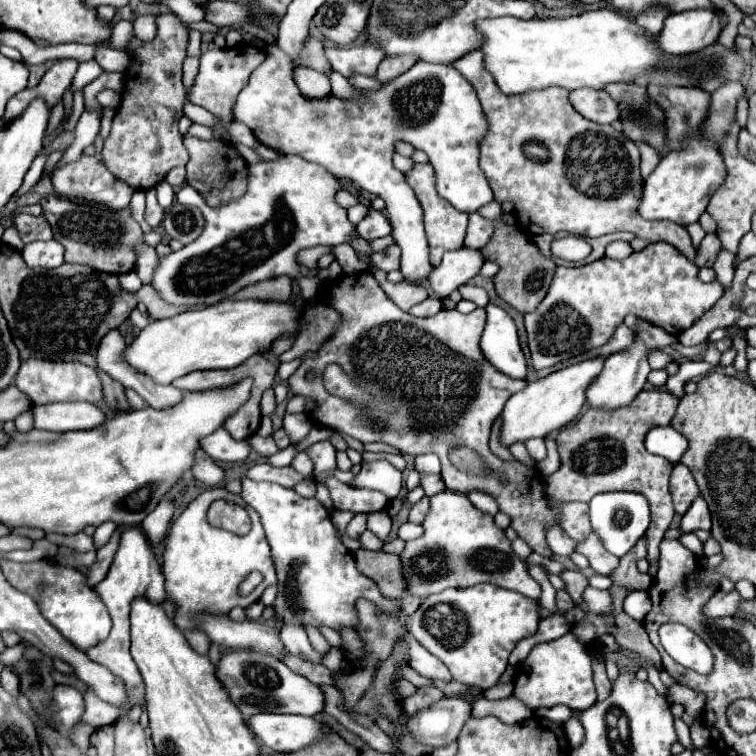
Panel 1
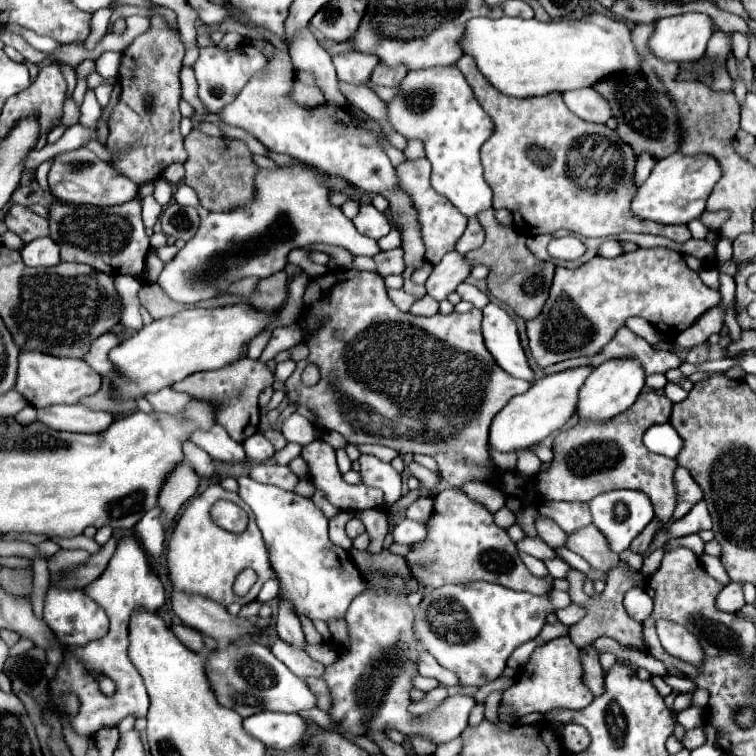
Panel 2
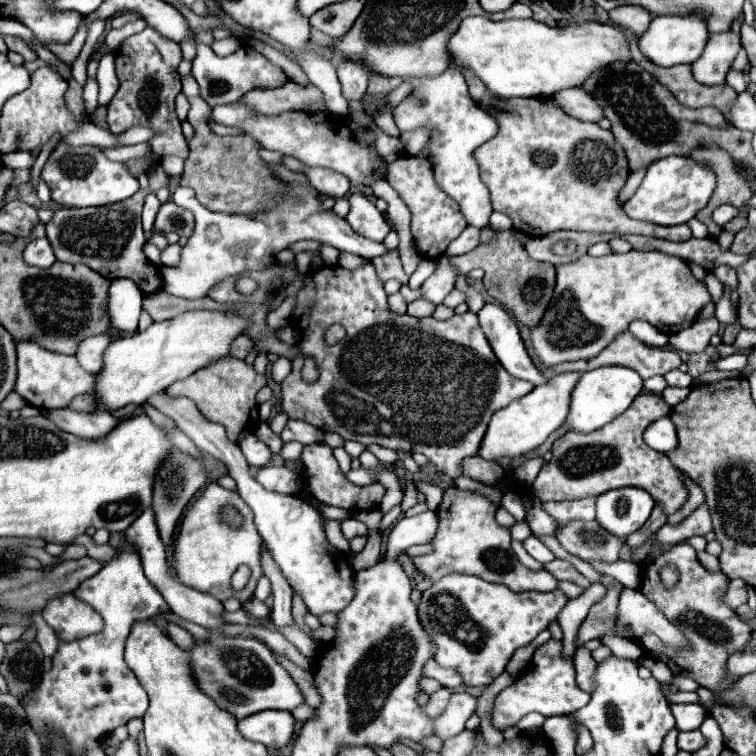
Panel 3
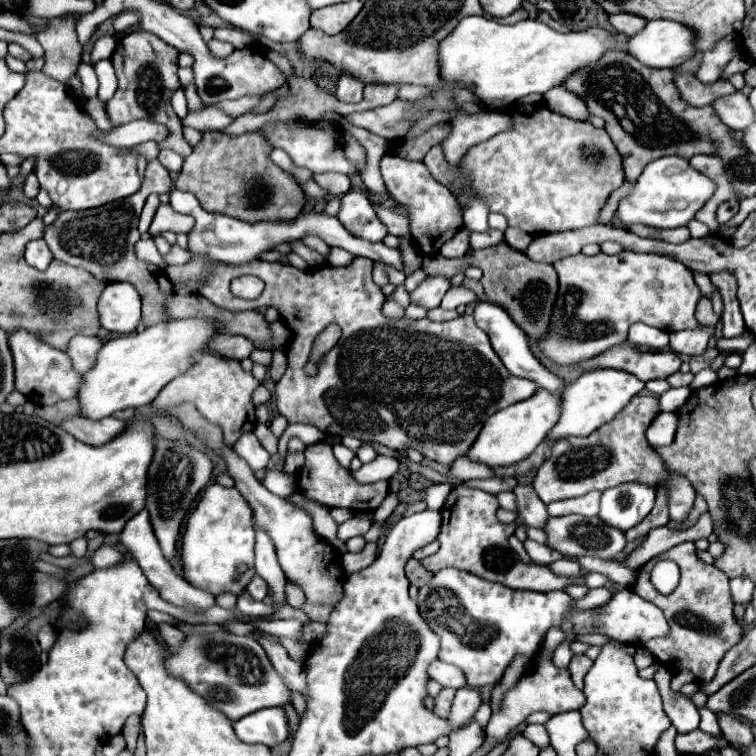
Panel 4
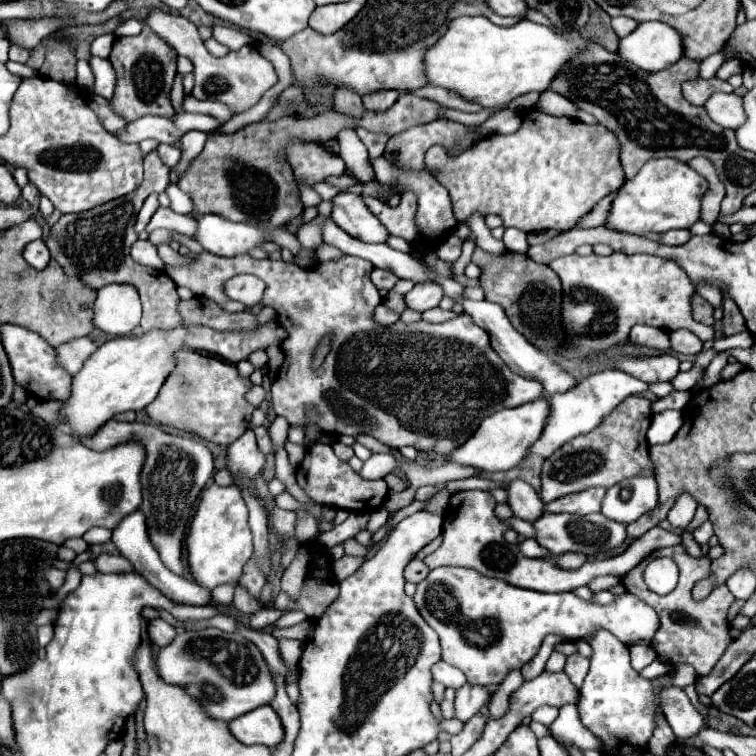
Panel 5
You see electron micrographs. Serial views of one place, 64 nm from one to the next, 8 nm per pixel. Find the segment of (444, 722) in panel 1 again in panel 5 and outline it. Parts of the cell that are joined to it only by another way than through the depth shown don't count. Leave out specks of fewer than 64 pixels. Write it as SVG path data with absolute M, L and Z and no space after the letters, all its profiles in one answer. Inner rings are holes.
M464 684L456 690L456 718L462 722L470 720L476 712L480 712L480 708L488 706L490 696L492 694L488 692L488 688Z

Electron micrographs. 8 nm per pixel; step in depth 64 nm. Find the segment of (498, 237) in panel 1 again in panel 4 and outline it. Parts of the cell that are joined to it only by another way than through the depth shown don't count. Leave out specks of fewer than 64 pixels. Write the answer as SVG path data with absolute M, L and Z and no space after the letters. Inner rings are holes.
M500 242L494 248L474 250L470 264L478 266L484 272L480 282L488 300L500 304L508 312L508 316L512 316L516 326L520 326L532 340L544 340L544 336L548 334L552 308L558 296L556 270L550 264L528 260L526 254L510 248L506 242Z

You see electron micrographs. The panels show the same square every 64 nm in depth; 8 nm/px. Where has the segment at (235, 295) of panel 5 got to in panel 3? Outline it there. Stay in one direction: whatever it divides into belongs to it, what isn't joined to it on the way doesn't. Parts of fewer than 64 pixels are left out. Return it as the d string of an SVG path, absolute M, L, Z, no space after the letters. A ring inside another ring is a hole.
M238 278L236 280L236 290L240 292L240 294L246 294L246 296L250 296L250 294L254 294L256 290L258 290L258 282L256 280L252 280L252 278Z

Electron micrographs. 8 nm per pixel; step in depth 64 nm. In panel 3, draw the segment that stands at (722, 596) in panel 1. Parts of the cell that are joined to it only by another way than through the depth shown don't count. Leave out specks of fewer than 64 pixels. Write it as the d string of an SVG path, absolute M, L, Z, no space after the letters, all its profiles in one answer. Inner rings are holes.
M732 580L728 584L728 592L726 592L726 604L730 608L738 608L742 604L748 602L748 584L742 582L742 580Z

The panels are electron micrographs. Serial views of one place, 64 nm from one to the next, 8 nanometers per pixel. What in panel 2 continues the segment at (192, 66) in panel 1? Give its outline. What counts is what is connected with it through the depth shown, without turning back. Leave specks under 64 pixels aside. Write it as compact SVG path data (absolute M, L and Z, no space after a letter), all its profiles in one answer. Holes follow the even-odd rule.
M182 68L180 80L182 80L182 98L188 104L192 104L192 108L196 112L194 116L190 116L194 128L188 134L188 138L184 140L184 146L188 150L188 160L184 162L184 168L186 168L184 184L188 184L190 188L194 188L198 192L200 204L204 208L218 208L218 212L224 212L224 210L232 210L238 206L248 206L256 196L254 178L258 174L258 166L252 160L252 152L248 150L246 142L242 142L242 140L236 140L230 136L212 138L208 134L204 134L200 130L200 124L204 122L202 116L206 116L210 112L200 104L198 84L196 84L192 68Z

